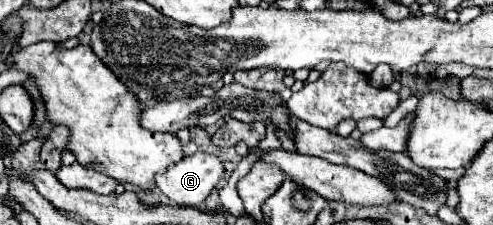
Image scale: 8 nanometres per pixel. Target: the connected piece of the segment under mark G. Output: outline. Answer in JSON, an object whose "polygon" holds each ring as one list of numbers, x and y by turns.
{"polygon":[[197,151,193,157,185,157,181,159,179,163,171,165,167,169,167,173,163,175,155,175,155,185,161,189,163,195,167,195,173,203,177,205,183,205,183,207,199,207,207,195,217,187,219,179,223,177,223,163,215,157,215,155,209,155,209,153,201,153]]}

